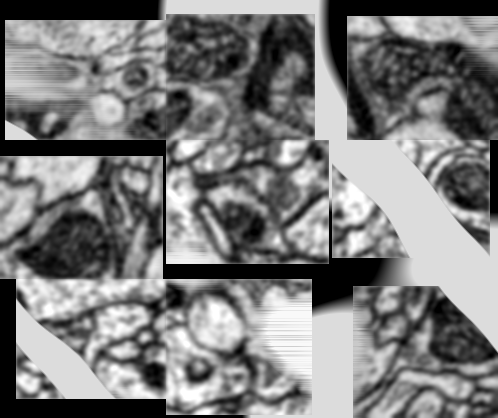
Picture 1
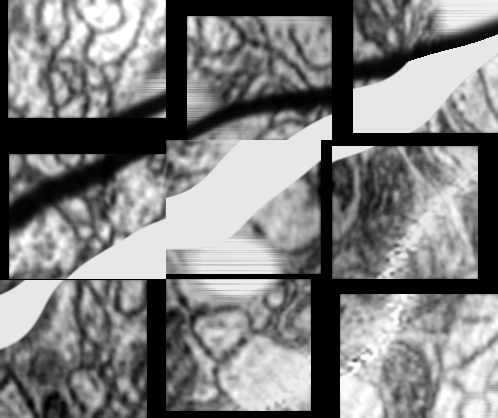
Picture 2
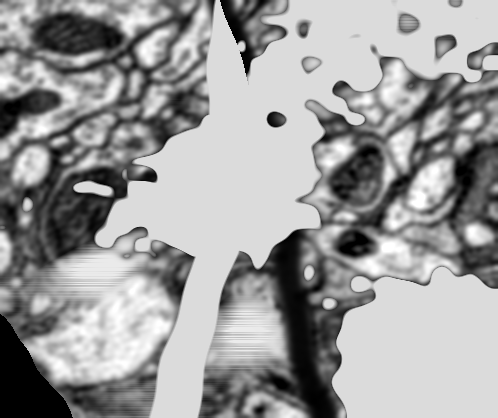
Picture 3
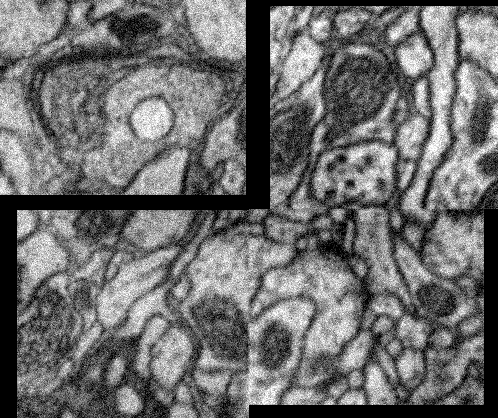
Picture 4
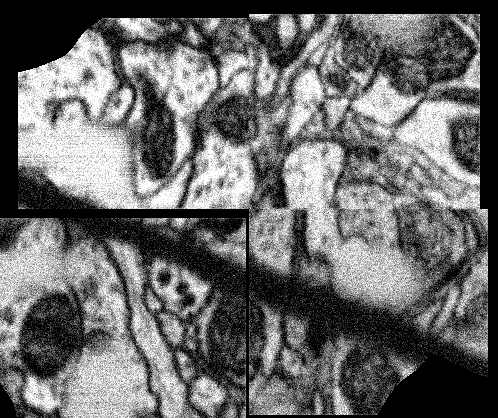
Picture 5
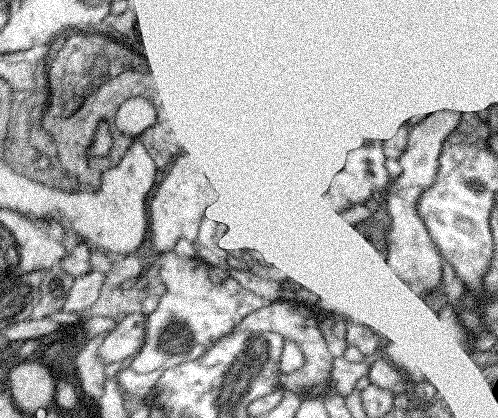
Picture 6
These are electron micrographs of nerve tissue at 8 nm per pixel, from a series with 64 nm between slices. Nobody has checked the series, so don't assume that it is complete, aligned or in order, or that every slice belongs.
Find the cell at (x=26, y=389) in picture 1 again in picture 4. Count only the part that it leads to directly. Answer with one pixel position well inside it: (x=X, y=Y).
(x=388, y=303)

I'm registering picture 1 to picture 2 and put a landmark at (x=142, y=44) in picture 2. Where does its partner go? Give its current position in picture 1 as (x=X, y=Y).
(x=443, y=364)

